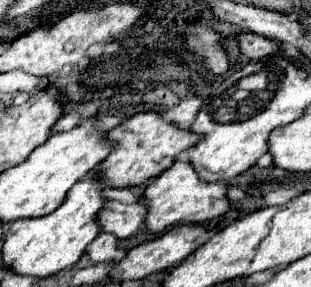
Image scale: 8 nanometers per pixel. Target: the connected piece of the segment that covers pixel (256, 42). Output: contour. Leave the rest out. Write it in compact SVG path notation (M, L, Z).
M242 31L242 33L238 35L238 39L240 39L240 49L242 49L242 53L244 53L246 57L250 57L252 61L254 61L254 59L264 59L264 57L268 57L268 55L280 51L280 47L278 47L276 43L272 43L272 41L266 39L266 37L254 35L254 33L250 33L250 31Z

